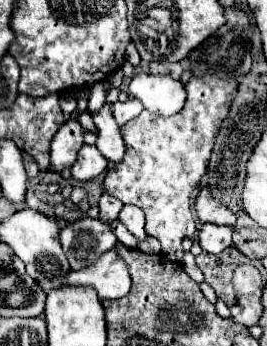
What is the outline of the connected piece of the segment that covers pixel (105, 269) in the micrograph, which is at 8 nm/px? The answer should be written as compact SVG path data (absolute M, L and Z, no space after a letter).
M113 247L97 263L83 267L79 271L71 271L67 275L69 285L93 285L93 289L99 293L99 299L119 299L129 293L131 289L131 275L125 261L117 255L117 249Z

